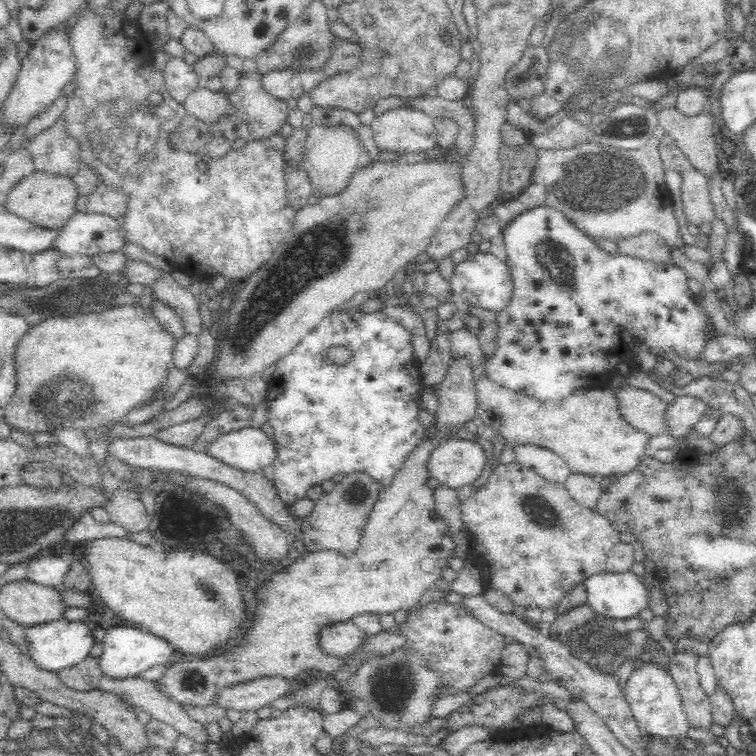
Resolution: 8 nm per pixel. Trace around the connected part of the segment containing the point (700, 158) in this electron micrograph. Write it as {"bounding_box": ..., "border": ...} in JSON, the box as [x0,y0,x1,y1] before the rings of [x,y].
{"bounding_box":[656,104,717,179],"border":[[[658,104],[656,120],[665,133],[674,137],[693,168],[705,174],[707,179],[717,178],[717,142],[713,133],[713,117],[708,111],[683,118],[672,114],[671,108]]]}

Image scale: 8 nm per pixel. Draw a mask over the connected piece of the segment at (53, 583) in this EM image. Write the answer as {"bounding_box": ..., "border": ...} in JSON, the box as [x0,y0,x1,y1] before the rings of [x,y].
{"bounding_box":[26,552,69,588],"border":[[[52,552],[47,556],[34,556],[26,563],[26,579],[44,586],[61,588],[69,565],[68,558]]]}

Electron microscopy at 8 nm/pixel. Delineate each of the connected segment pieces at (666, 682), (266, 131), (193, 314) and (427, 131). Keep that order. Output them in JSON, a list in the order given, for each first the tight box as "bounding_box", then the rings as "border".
[{"bounding_box":[622,663,688,740],"border":[[[643,663],[643,665],[631,672],[631,675],[622,686],[622,693],[628,701],[638,729],[643,733],[658,737],[659,739],[684,740],[688,730],[688,721],[682,701],[672,678],[672,675],[658,665]]]},{"bounding_box":[208,69,290,142],"border":[[[256,69],[256,72],[248,72],[246,76],[238,78],[238,84],[234,88],[222,88],[220,93],[226,97],[230,105],[230,112],[222,113],[218,120],[212,120],[208,124],[209,137],[223,137],[228,142],[241,138],[246,142],[269,139],[278,135],[279,131],[286,124],[290,108],[286,100],[275,96],[265,89],[262,82],[263,71]]]},{"bounding_box":[150,270,202,335],"border":[[[161,270],[161,276],[150,286],[155,297],[171,304],[181,314],[186,333],[198,335],[201,333],[202,323],[200,318],[199,301],[189,288],[182,287],[172,274]]]},{"bounding_box":[369,107,437,154],"border":[[[397,107],[376,115],[369,126],[377,148],[396,154],[423,152],[437,147],[433,118],[422,110]]]}]

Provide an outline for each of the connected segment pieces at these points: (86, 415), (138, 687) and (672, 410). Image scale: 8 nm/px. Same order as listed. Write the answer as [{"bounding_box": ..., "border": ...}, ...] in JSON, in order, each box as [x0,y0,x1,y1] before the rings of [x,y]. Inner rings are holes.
[{"bounding_box":[3,302,178,434],"border":[[[138,302],[40,322],[26,332],[17,346],[17,387],[3,418],[12,428],[28,434],[50,433],[63,428],[86,433],[116,422],[137,404],[150,403],[166,385],[166,374],[174,368],[172,348],[176,346],[176,341],[178,338],[165,328],[159,318]]]},{"bounding_box":[97,675,209,744],"border":[[[103,675],[97,689],[104,693],[112,693],[141,710],[147,711],[151,718],[172,725],[179,734],[192,738],[198,744],[206,744],[209,736],[203,724],[194,720],[184,708],[166,699],[166,695],[154,687],[154,681],[147,681],[140,676],[111,679]]]},{"bounding_box":[665,394,707,439],"border":[[[677,394],[665,414],[671,436],[678,439],[691,431],[691,427],[700,420],[707,407],[697,396]]]}]

